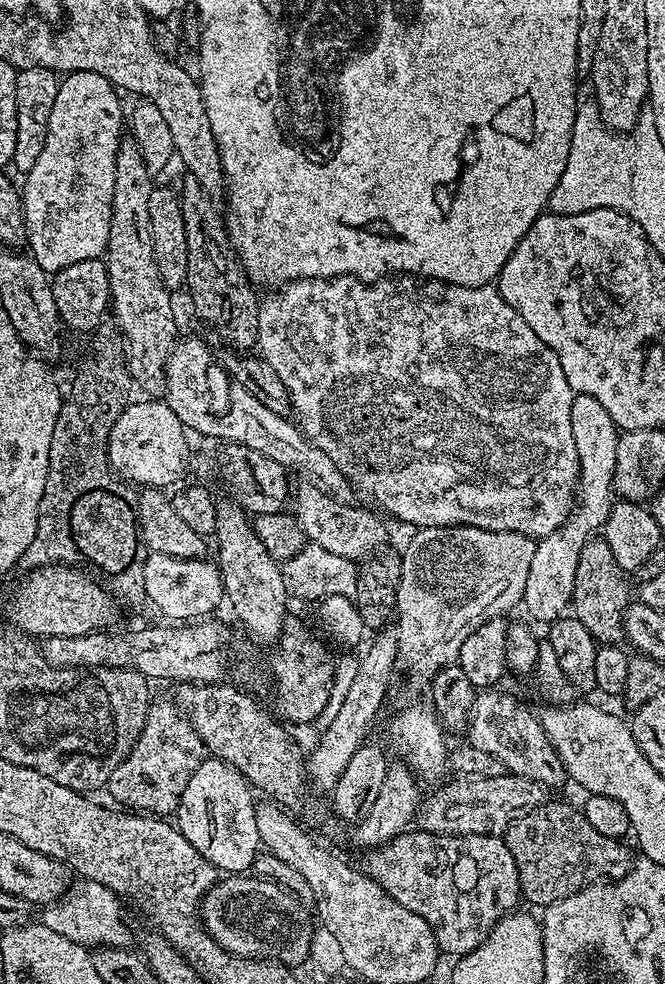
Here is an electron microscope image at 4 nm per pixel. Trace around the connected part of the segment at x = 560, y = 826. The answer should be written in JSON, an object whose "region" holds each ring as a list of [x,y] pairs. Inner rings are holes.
{"region":[[[545,802],[537,808],[527,809],[509,824],[503,835],[510,854],[514,854],[514,866],[518,866],[520,894],[525,901],[547,906],[562,898],[570,898],[570,894],[588,888],[591,884],[620,880],[632,869],[634,856],[628,853],[627,843],[606,838],[606,834],[598,834],[594,826],[585,818],[583,811],[572,804],[551,804]]]}

